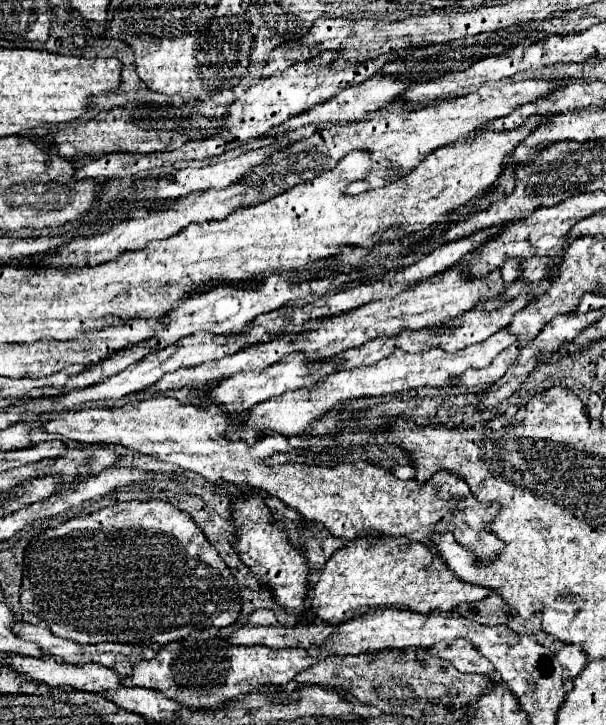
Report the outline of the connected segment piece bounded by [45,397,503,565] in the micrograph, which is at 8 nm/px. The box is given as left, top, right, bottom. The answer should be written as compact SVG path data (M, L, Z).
M151 397L145 401L135 401L135 403L127 403L123 407L111 407L111 409L85 409L83 407L83 409L73 411L73 413L71 411L61 413L57 419L45 423L45 431L59 433L65 439L73 439L79 443L125 445L131 451L155 455L163 461L169 461L169 463L175 463L183 469L195 471L211 483L221 477L233 485L251 485L251 487L255 487L271 497L279 497L287 507L301 513L303 519L321 523L333 537L341 537L341 539L349 539L349 541L357 539L359 535L391 537L391 539L407 537L411 541L419 541L425 547L433 549L435 535L443 535L443 533L451 531L459 545L473 551L479 565L491 565L499 557L499 553L503 551L503 541L491 531L491 523L493 523L495 515L499 513L499 505L497 503L479 503L475 499L475 495L471 495L469 485L463 479L455 477L453 473L439 471L427 483L417 485L415 479L401 481L391 471L387 471L379 465L373 465L373 463L363 463L363 461L343 461L343 463L337 463L335 467L329 467L329 465L319 465L321 461L313 459L311 463L287 463L287 465L267 467L263 463L263 459L273 455L275 451L297 451L299 453L301 449L293 449L289 445L289 439L285 439L279 433L267 433L255 445L247 445L243 441L227 443L225 433L231 427L233 427L233 419L227 417L227 413L223 413L215 405L209 405L209 407L183 405L171 397Z

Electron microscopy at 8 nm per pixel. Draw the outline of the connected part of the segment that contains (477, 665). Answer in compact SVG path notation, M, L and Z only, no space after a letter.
M457 646L447 647L441 652L441 658L448 660L455 665L459 671L463 673L491 673L493 671L493 665L481 657L473 647L459 648Z

